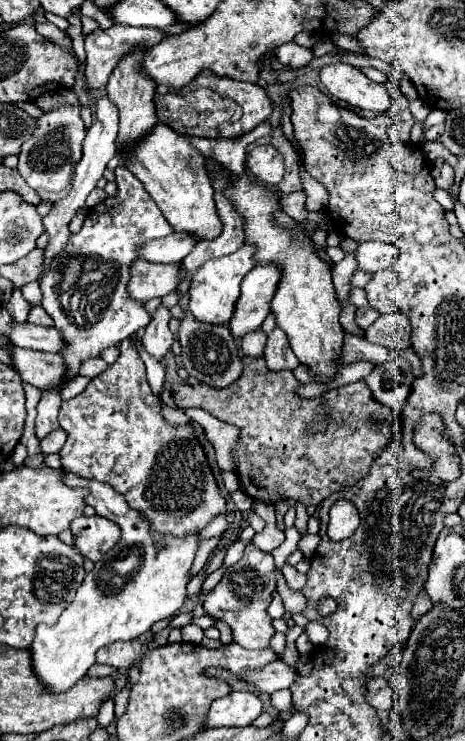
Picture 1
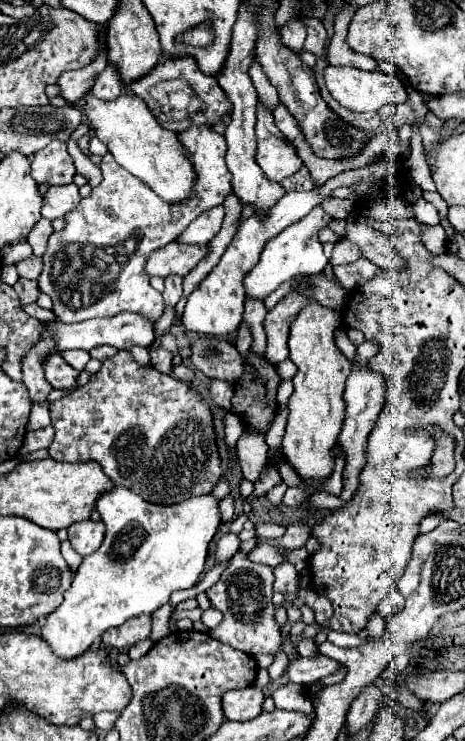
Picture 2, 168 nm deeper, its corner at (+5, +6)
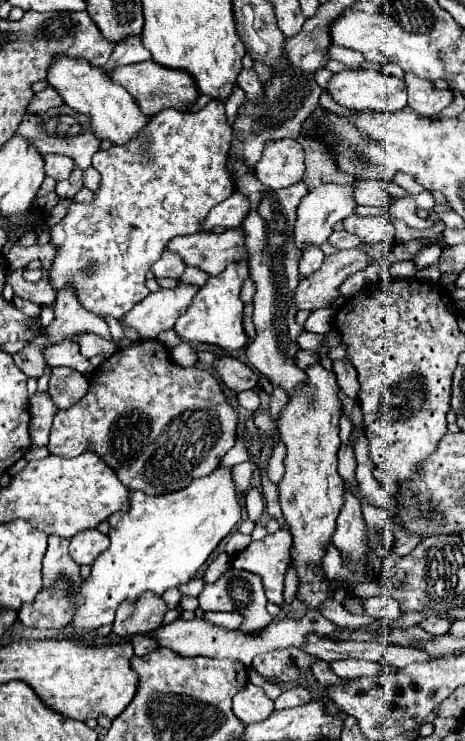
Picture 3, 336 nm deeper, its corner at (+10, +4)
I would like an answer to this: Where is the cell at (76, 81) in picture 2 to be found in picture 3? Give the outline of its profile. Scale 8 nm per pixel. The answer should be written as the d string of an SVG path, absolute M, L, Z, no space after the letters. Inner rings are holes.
M49 85L49 87L45 87L43 91L39 91L39 93L35 93L35 97L31 99L31 105L29 105L29 113L43 113L43 111L47 111L47 109L51 109L51 107L57 107L57 105L63 105L63 99L61 99L61 95Z

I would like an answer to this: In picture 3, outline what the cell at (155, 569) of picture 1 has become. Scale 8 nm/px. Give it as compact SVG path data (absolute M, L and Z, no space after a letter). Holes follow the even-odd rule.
M231 469L213 471L209 477L195 479L189 487L161 495L161 497L149 497L141 491L129 493L129 509L127 511L115 511L109 521L109 537L111 545L107 551L103 551L93 563L91 563L91 575L83 579L81 589L71 597L73 603L73 619L71 619L71 635L77 639L83 639L91 631L99 629L101 625L111 625L115 619L115 611L123 601L135 603L141 593L151 591L155 595L163 595L167 589L179 587L181 583L191 581L201 565L207 561L211 551L219 545L219 541L231 533L231 529L241 519L241 503L239 495L235 493L235 487L231 483Z

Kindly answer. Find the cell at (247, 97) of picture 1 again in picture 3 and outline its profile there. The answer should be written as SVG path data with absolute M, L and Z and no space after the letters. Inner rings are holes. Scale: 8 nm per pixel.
M143 61L143 63L135 63L129 67L121 67L113 73L111 77L117 85L125 87L129 93L133 93L135 101L139 103L141 111L147 117L157 115L161 109L179 109L179 111L187 111L189 105L193 105L199 99L199 91L197 91L197 83L195 79L181 69L167 69L163 65L157 65L155 61Z

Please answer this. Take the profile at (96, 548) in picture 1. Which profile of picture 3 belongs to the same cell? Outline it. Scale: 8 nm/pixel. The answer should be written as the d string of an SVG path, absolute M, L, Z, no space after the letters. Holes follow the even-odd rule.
M85 529L85 531L77 533L75 537L71 537L69 553L71 553L75 563L89 565L107 547L109 547L109 537L107 535L103 535L97 529Z

